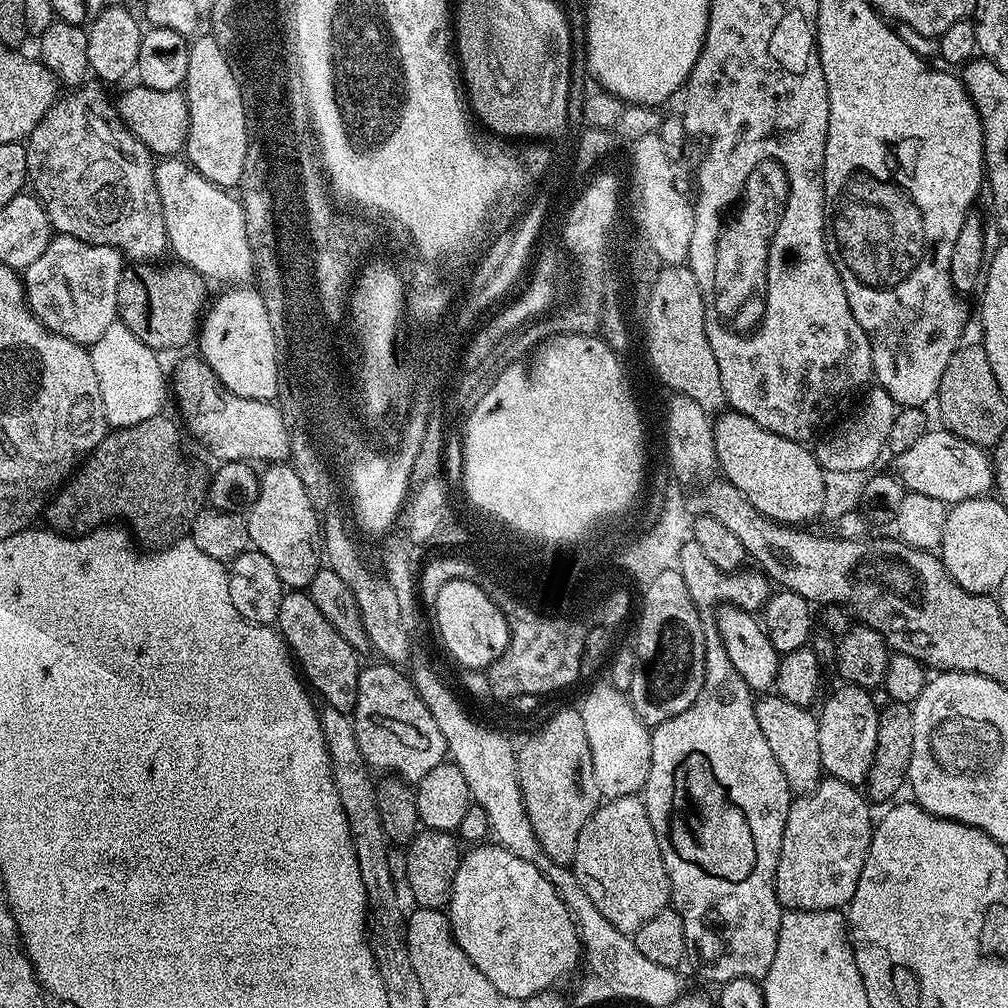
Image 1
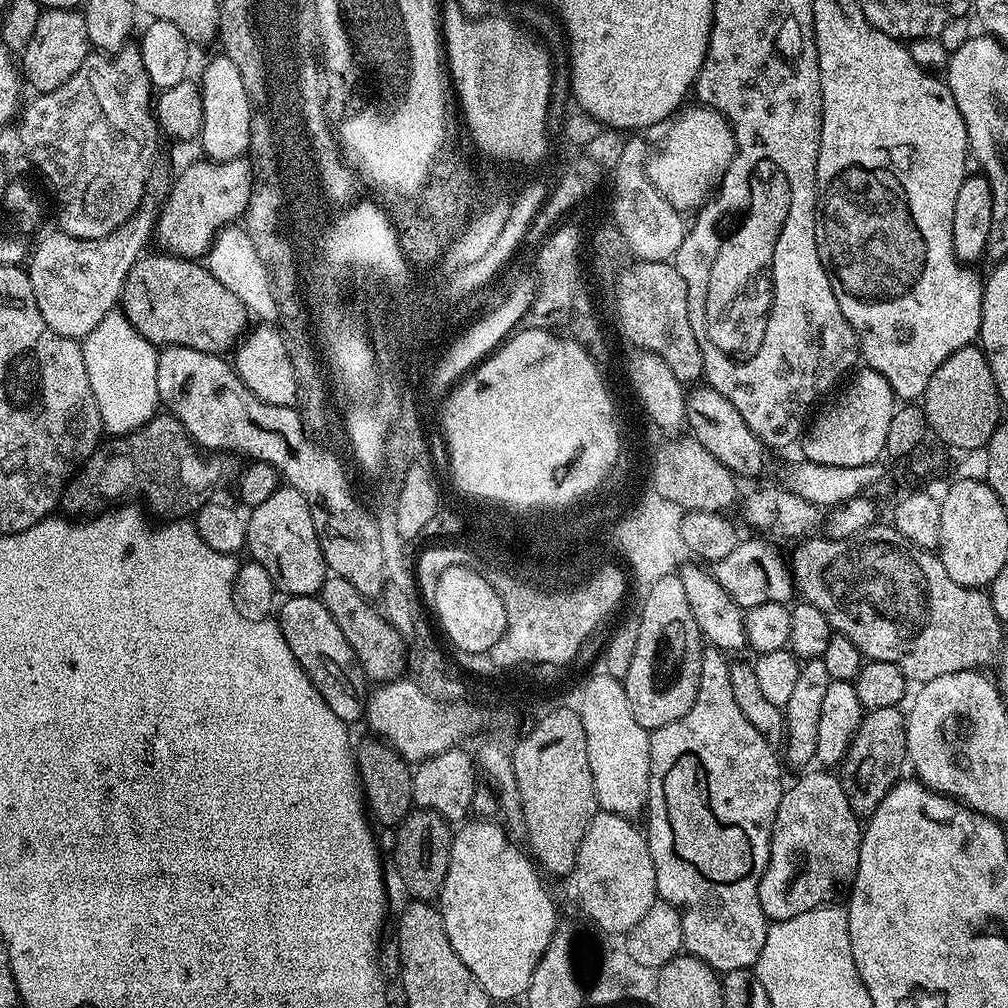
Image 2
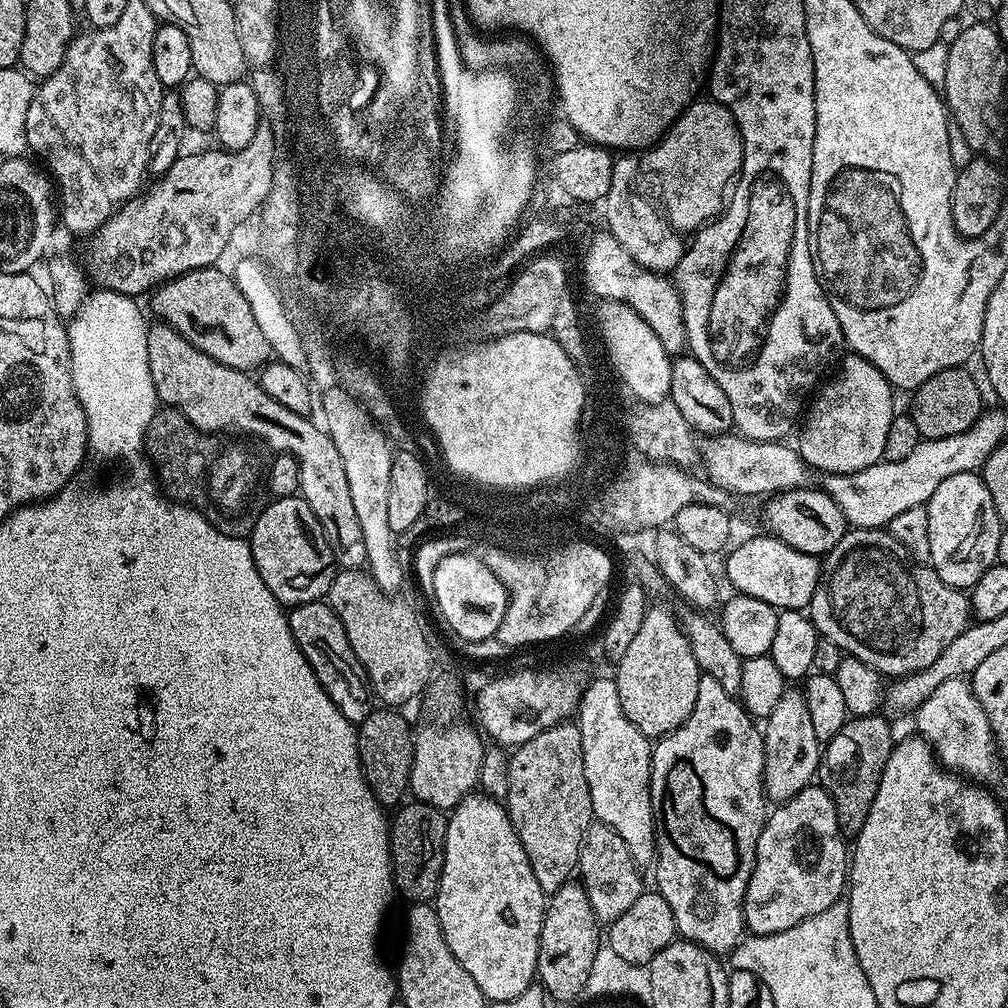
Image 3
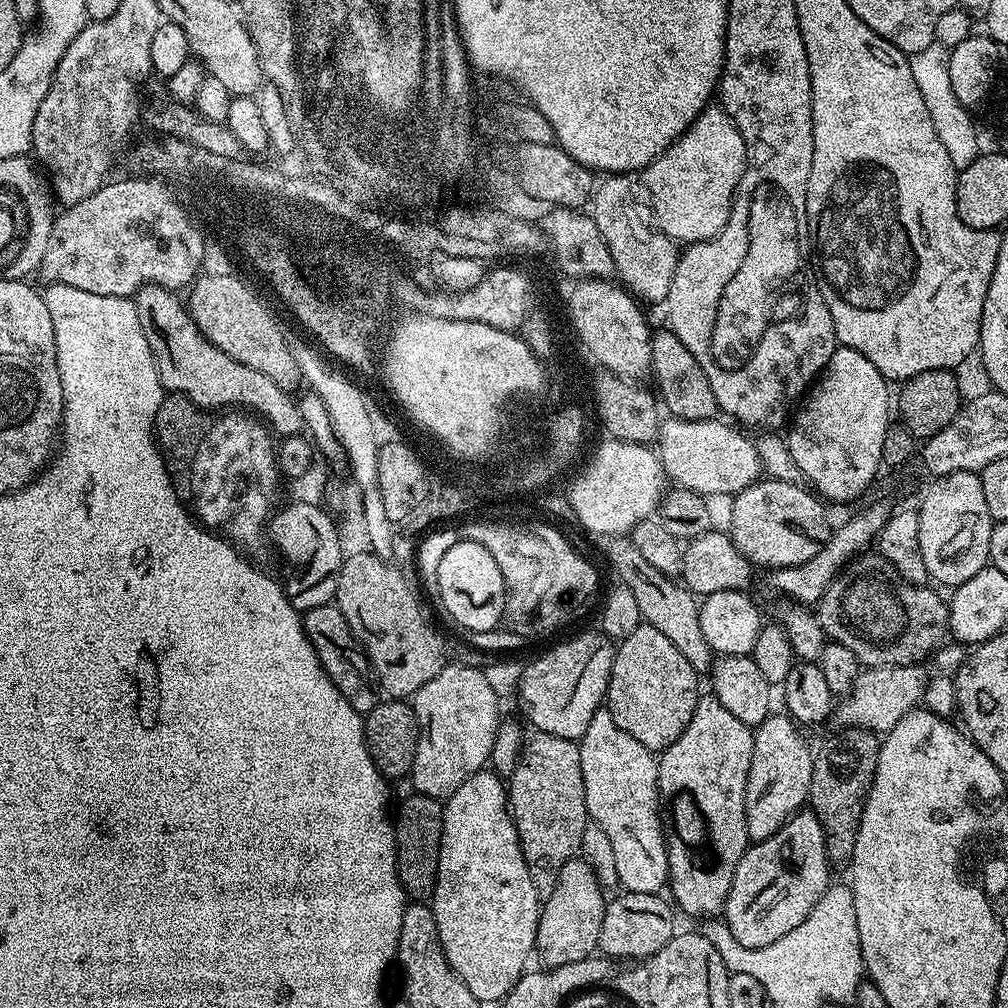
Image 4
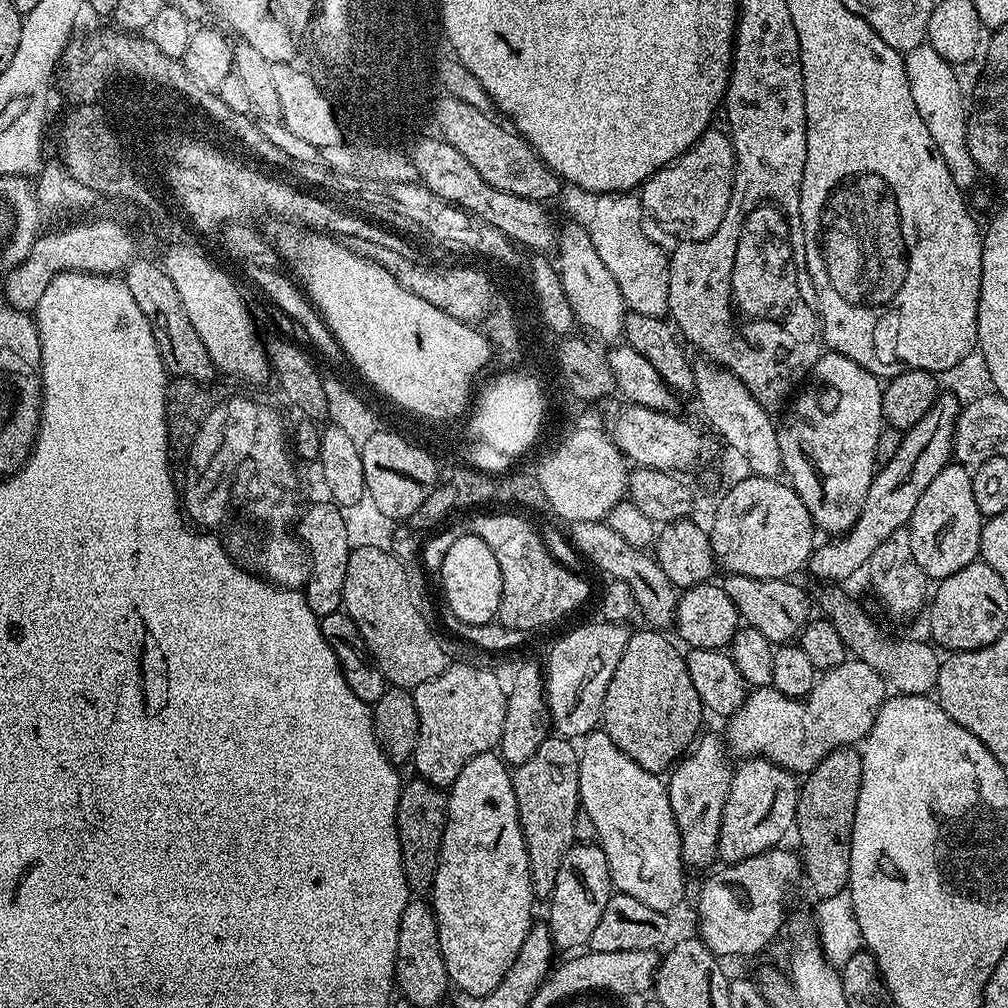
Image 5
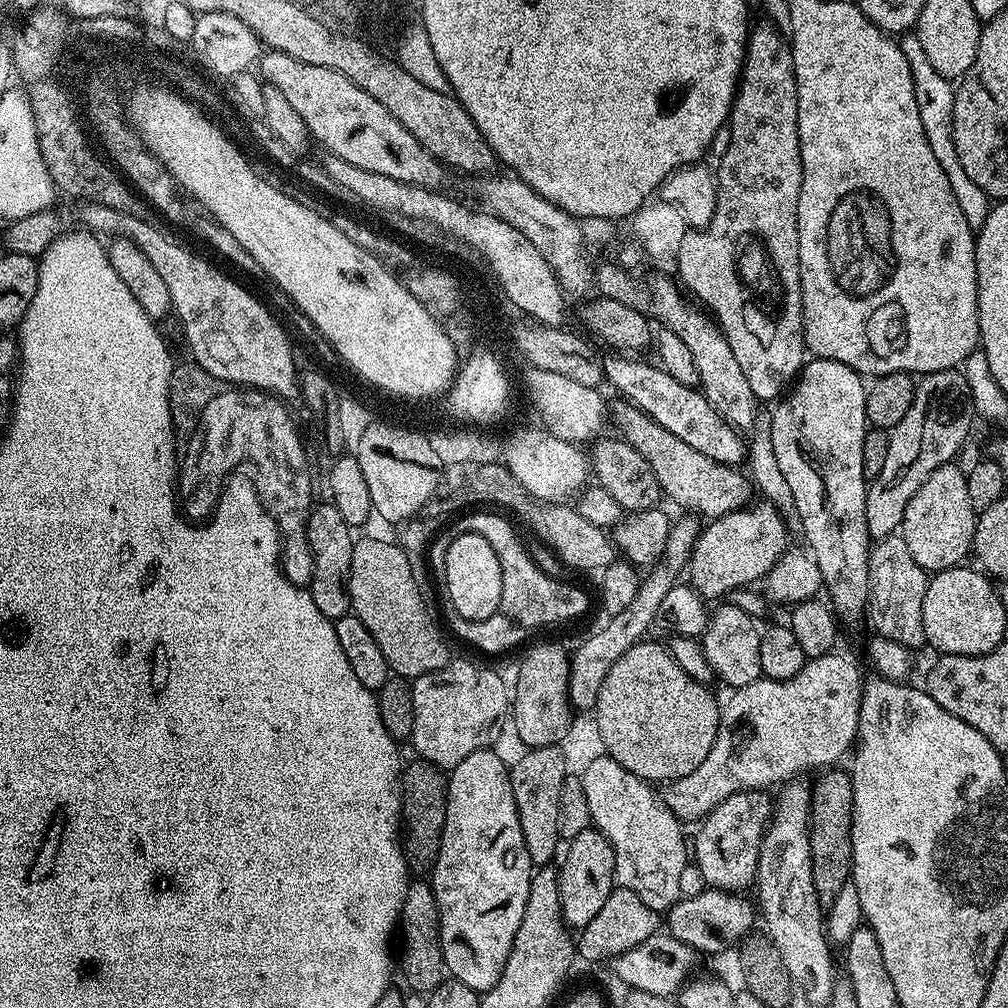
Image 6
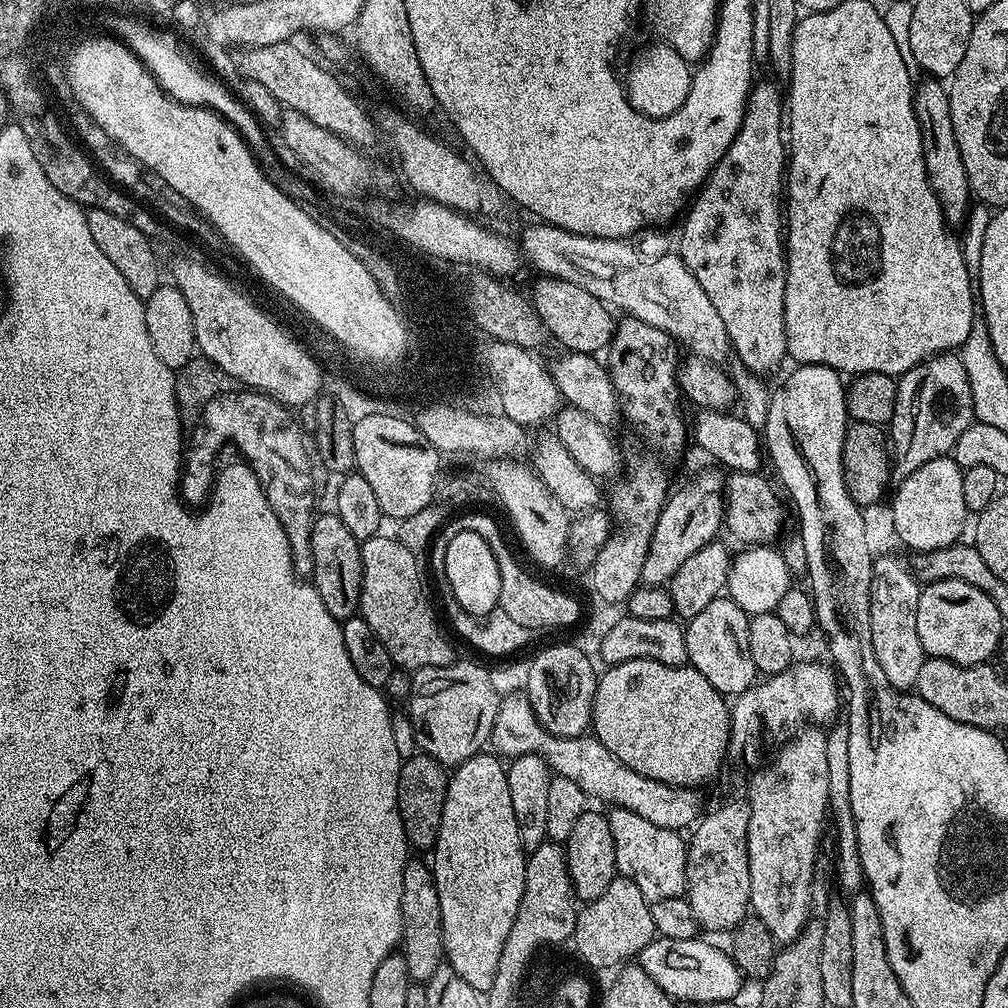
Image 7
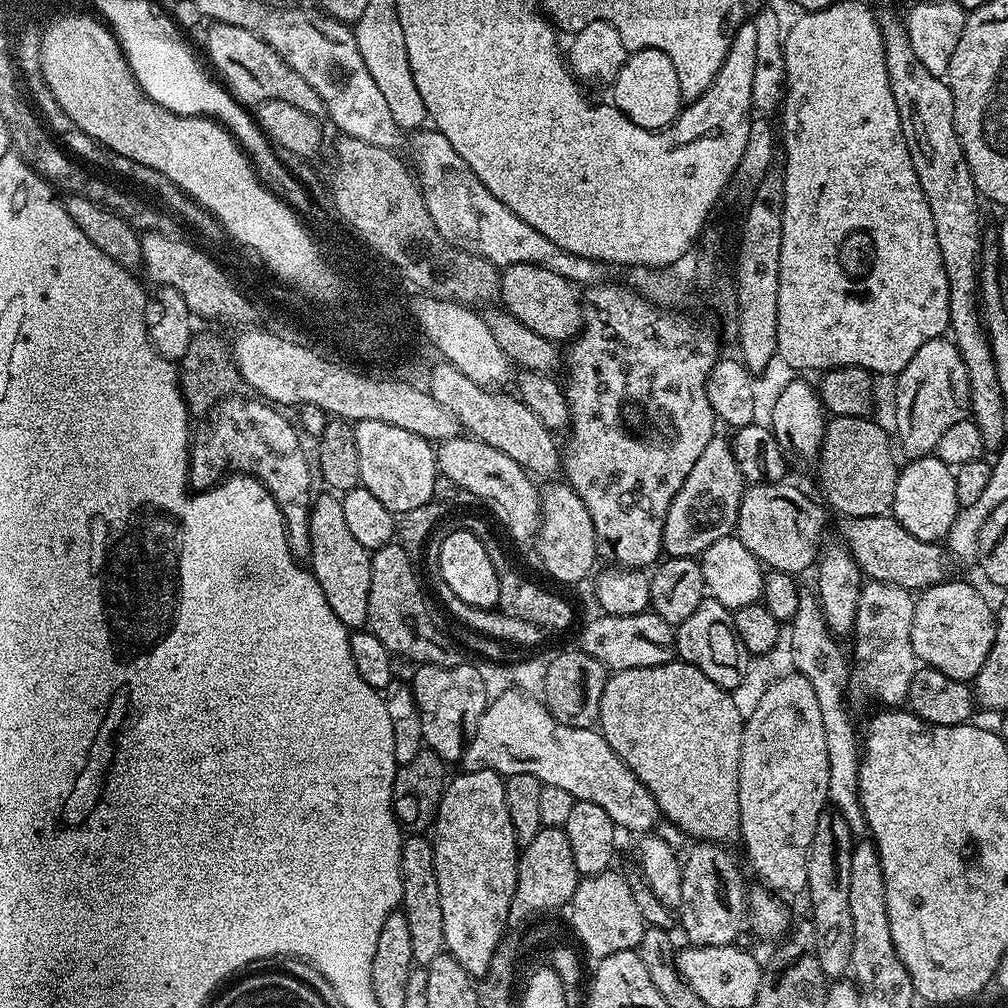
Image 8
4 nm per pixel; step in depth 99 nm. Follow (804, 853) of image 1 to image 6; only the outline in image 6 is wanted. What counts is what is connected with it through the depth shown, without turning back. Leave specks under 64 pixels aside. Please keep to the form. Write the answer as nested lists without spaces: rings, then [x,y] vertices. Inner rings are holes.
[[[705,887],[704,892],[696,892],[693,896],[685,895],[683,898],[676,901],[666,913],[666,928],[674,938],[678,938],[678,942],[682,942],[686,946],[696,949],[697,953],[704,952],[720,952],[727,944],[735,945],[737,942],[744,939],[753,931],[754,925],[757,923],[758,912],[748,900],[743,900],[743,895],[733,894],[724,891],[722,888]]]

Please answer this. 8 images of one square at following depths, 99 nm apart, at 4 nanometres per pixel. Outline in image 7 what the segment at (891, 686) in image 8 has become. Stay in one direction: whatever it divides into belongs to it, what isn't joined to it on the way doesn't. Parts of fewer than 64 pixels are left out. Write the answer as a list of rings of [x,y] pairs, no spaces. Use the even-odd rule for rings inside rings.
[[[877,555],[872,562],[872,589],[870,590],[870,638],[874,658],[882,666],[882,674],[890,686],[901,690],[913,687],[918,670],[926,655],[917,631],[918,598],[922,591],[921,581],[912,575],[909,565],[896,556]]]

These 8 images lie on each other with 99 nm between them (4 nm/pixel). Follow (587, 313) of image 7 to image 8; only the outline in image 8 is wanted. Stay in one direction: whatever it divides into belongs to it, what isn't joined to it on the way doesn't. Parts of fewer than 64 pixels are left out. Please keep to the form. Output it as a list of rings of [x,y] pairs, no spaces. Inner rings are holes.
[[[515,264],[500,273],[500,299],[509,314],[522,326],[530,326],[534,334],[557,342],[571,341],[580,335],[584,326],[584,306],[581,293],[572,281],[554,274],[537,264]]]

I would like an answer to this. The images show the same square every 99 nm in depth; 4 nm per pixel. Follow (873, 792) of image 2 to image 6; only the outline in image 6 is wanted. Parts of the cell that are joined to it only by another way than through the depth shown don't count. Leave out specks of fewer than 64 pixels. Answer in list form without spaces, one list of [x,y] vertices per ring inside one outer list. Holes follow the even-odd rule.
[[[828,770],[811,785],[810,802],[810,854],[812,855],[812,877],[814,890],[818,894],[821,909],[828,909],[838,898],[842,886],[849,883],[852,874],[852,815],[854,814],[854,790],[852,778],[847,771]]]

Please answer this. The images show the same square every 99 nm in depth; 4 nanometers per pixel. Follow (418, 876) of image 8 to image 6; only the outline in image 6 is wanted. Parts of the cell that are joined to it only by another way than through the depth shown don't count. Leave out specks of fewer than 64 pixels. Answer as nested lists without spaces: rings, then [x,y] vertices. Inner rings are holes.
[[[416,878],[409,883],[406,898],[402,902],[400,923],[398,925],[399,939],[404,939],[404,953],[399,953],[398,964],[404,967],[404,980],[411,991],[427,994],[443,984],[446,979],[444,955],[440,945],[440,911],[436,895],[432,892],[431,883]]]

